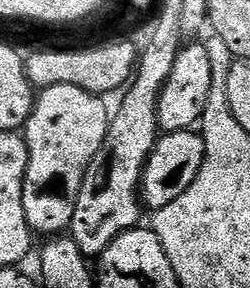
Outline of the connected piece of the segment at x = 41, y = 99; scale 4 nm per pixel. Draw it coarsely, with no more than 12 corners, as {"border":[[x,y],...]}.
{"border":[[75,85],[36,96],[23,128],[23,213],[68,232],[107,137],[106,100]]}

